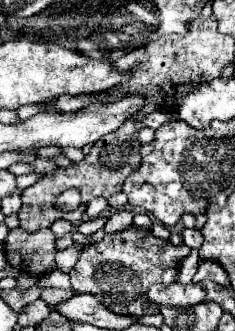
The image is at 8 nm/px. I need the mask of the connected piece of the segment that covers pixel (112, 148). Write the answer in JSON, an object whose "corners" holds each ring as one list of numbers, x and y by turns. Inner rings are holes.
{"corners":[[164,108,154,110,152,114,144,116,140,122,132,118,122,128,118,128,116,132,110,132,108,136,104,136,96,144,92,144,92,150,84,160,72,162,66,168,56,168,56,172,42,176,40,182,36,182,34,186,30,186,22,192,22,208,18,212,20,228,26,232,38,232,40,228,50,228,56,220,68,220,72,224,82,222,82,216,84,216,84,210,86,210,86,204,90,198,96,198,96,196,110,198,112,194,122,192,124,180,140,166,140,160,142,160,140,146,142,144,138,142,138,130,142,130,142,128,158,130,164,122,170,122,170,120,174,120,174,112,164,110],[68,188,76,188,82,194,82,202,74,212,64,212,64,210,54,206,56,198]]}

